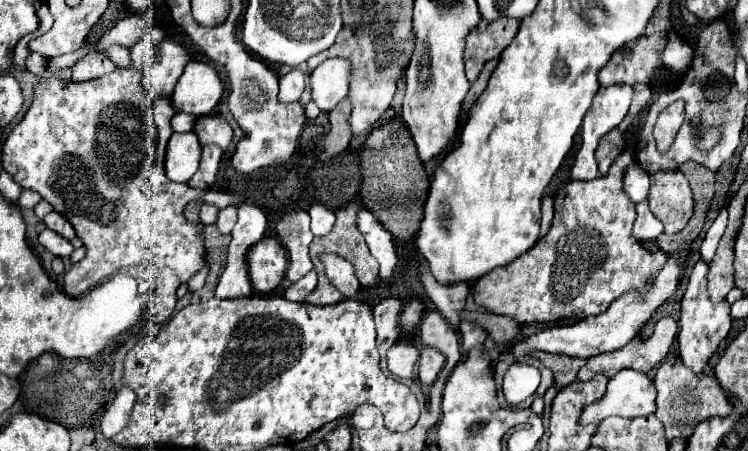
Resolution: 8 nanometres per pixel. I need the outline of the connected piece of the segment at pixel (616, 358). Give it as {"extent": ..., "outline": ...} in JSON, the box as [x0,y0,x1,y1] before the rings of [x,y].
{"extent":[579,316,677,382],"outline":[[[665,316],[657,322],[657,328],[651,338],[641,340],[635,338],[631,344],[611,352],[589,358],[589,362],[579,370],[579,380],[587,382],[595,374],[607,374],[613,378],[619,370],[631,368],[637,372],[649,372],[655,364],[659,364],[671,350],[671,344],[677,334],[677,322],[671,316]]]}

